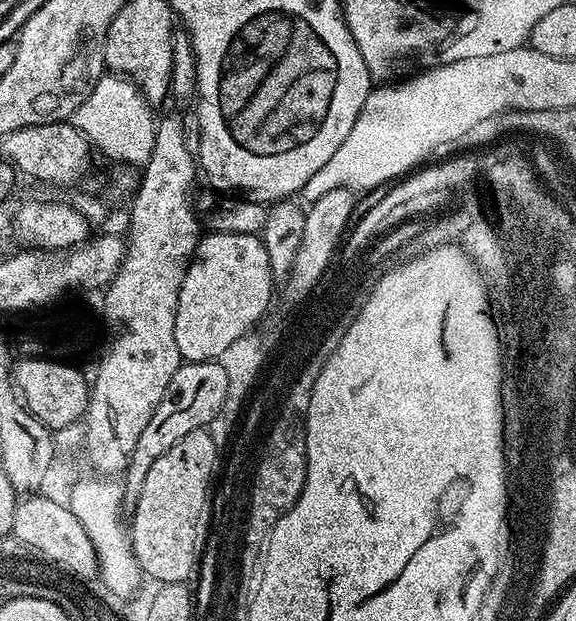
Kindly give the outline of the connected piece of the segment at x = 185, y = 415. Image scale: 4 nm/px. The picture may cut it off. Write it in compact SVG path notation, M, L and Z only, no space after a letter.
M216 360L183 362L177 372L173 372L173 380L169 380L169 388L165 388L165 396L161 404L157 404L157 412L153 412L153 420L149 420L145 432L141 432L137 440L137 448L133 448L131 453L125 471L125 494L128 499L138 498L141 484L145 484L145 476L149 476L149 468L153 468L153 463L165 456L165 452L169 452L177 440L189 436L189 432L207 428L221 414L230 382L228 371L228 367Z

